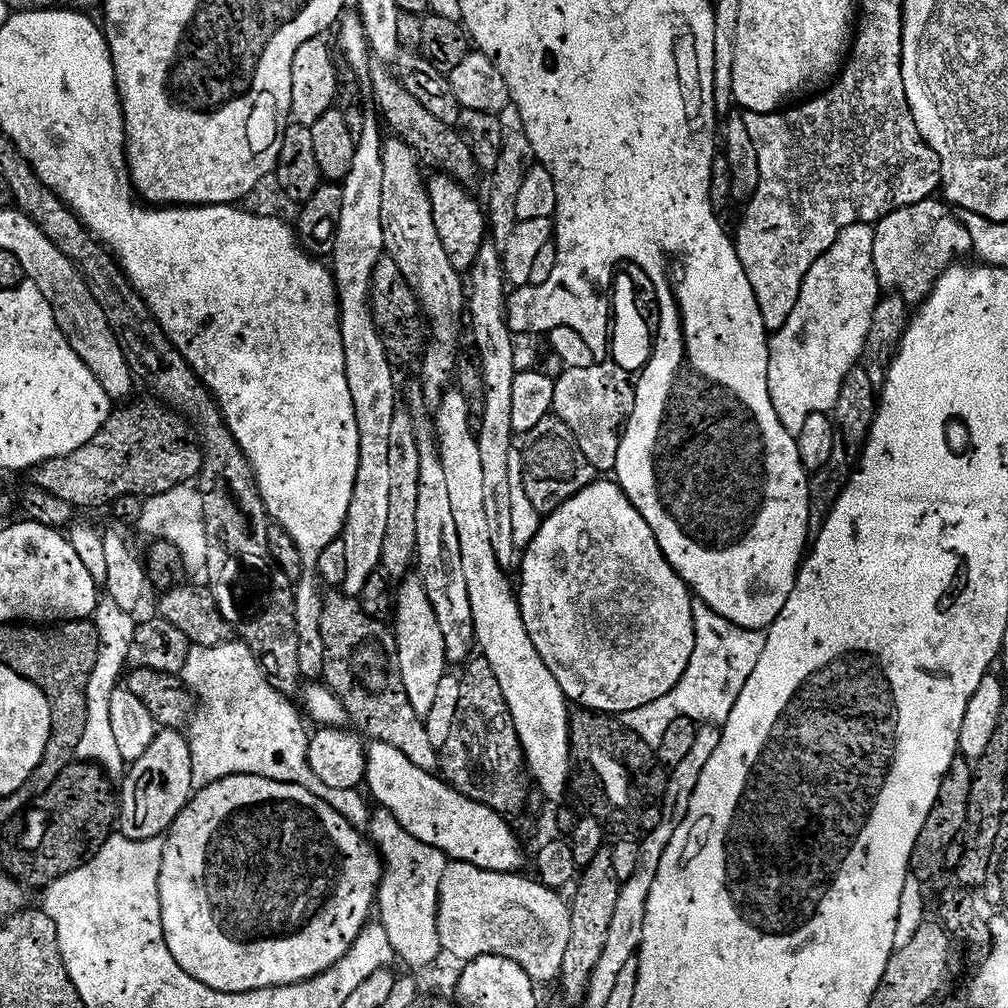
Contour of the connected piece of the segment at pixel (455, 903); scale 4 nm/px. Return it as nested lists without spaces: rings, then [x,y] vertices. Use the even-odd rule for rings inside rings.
[[[453,860],[445,863],[444,873],[442,874],[442,886],[440,887],[440,897],[438,898],[438,932],[441,949],[448,952],[456,960],[469,962],[474,959],[482,958],[483,955],[498,955],[502,958],[512,959],[527,972],[529,978],[537,985],[542,986],[547,980],[555,981],[562,970],[562,958],[566,958],[566,946],[570,946],[570,914],[572,909],[567,899],[560,897],[559,891],[548,888],[539,879],[524,876],[514,872],[495,872],[494,870],[482,870],[478,866],[470,866],[461,860]]]

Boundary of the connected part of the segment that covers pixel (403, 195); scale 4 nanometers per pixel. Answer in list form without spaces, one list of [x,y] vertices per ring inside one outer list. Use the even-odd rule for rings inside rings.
[[[399,138],[385,139],[382,150],[384,250],[398,262],[402,278],[406,278],[420,301],[420,311],[430,325],[430,339],[422,353],[424,361],[420,364],[418,380],[424,390],[425,405],[436,406],[449,391],[456,375],[456,361],[461,351],[460,323],[466,320],[466,284],[460,281],[463,280],[461,273],[451,265],[442,240],[438,238],[426,180],[420,177],[420,168],[421,161],[410,146]]]

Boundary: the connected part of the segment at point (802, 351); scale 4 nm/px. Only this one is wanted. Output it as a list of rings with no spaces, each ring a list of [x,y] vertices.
[[[855,224],[838,234],[834,246],[830,246],[830,250],[826,250],[826,254],[820,256],[806,274],[794,314],[786,318],[786,326],[779,328],[768,341],[770,402],[774,402],[774,414],[778,414],[778,422],[786,426],[791,436],[798,435],[810,414],[828,414],[835,409],[842,382],[846,382],[846,374],[850,374],[850,370],[861,363],[866,338],[870,334],[870,322],[882,295],[874,270],[875,233],[873,225]]]

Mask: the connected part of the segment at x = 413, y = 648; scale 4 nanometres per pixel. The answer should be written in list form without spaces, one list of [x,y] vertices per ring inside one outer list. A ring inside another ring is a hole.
[[[412,574],[403,581],[400,594],[394,600],[394,635],[398,662],[402,670],[402,686],[406,686],[406,698],[410,698],[410,706],[420,716],[428,716],[434,706],[434,697],[438,685],[449,671],[450,665],[446,654],[446,638],[442,638],[442,626],[438,622],[438,614],[419,575]]]

